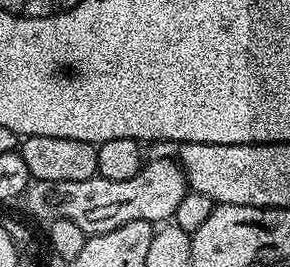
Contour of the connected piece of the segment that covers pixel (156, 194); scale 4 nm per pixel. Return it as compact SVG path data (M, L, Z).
M169 158L146 161L131 180L107 180L94 176L66 182L34 181L23 195L23 203L37 218L71 220L71 224L83 228L86 236L111 232L131 220L165 224L172 219L175 208L179 208L179 200L183 200L187 192L185 174L180 165Z

